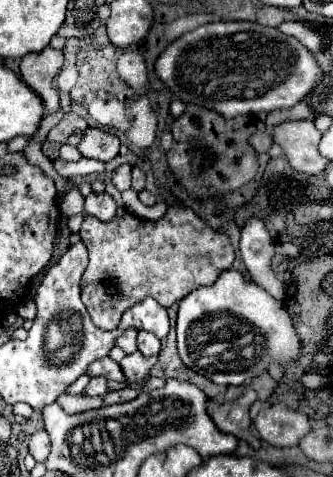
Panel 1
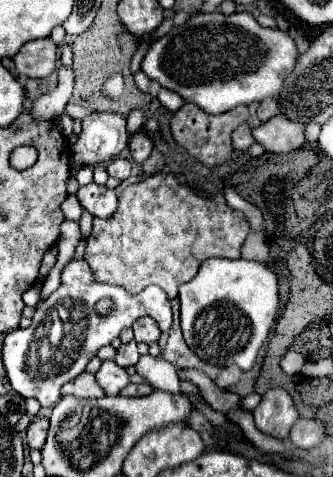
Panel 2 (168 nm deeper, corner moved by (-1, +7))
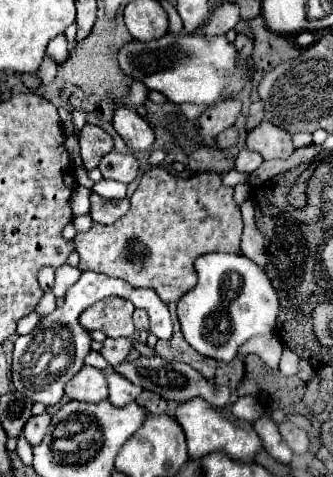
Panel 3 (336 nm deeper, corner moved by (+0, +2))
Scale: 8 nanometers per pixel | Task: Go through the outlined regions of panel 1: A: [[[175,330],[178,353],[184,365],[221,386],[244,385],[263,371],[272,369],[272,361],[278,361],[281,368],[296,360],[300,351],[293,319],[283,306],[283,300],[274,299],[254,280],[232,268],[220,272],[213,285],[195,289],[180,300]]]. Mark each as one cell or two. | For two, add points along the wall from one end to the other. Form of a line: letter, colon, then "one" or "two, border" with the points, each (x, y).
A: one

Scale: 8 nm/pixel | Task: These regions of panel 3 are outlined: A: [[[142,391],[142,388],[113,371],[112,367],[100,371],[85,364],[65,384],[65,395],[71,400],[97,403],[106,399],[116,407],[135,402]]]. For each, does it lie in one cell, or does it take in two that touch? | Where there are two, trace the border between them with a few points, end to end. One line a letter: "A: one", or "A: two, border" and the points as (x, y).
A: two, border (105, 371), (108, 385), (108, 399)

